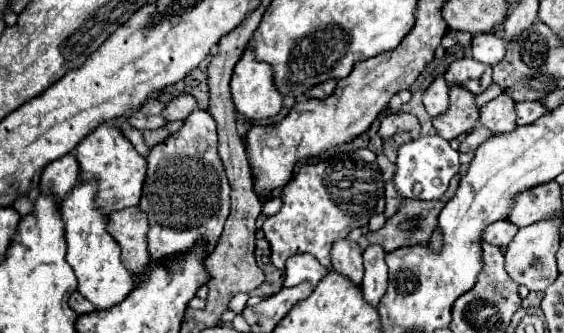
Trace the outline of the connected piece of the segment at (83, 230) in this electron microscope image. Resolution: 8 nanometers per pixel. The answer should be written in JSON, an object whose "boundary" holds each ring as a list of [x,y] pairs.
{"boundary":[[[94,180],[78,182],[72,192],[60,202],[60,216],[64,222],[64,238],[68,244],[66,260],[68,264],[72,264],[72,270],[78,278],[78,292],[84,294],[84,298],[88,298],[94,306],[104,310],[118,304],[134,288],[134,276],[124,268],[120,260],[120,246],[106,230],[108,214],[98,208],[96,194],[98,184]]]}

